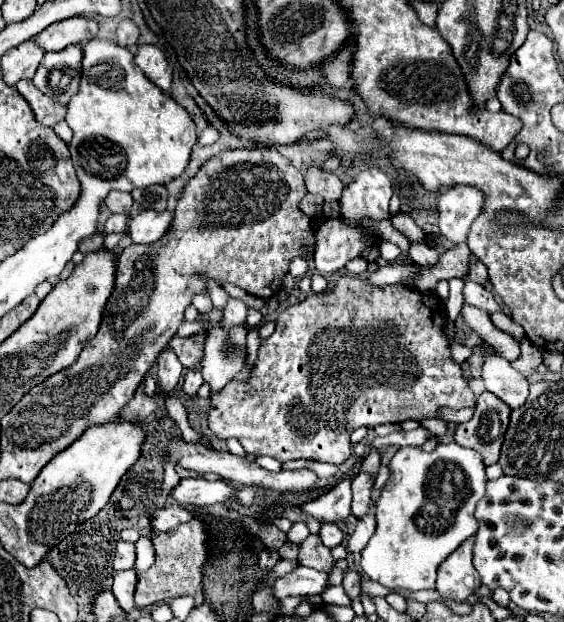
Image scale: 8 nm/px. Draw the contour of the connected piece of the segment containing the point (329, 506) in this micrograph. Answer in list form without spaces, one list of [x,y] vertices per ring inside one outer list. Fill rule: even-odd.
[[[342,478],[330,492],[302,504],[300,510],[320,522],[344,522],[350,516],[350,504],[352,504],[352,480]]]

